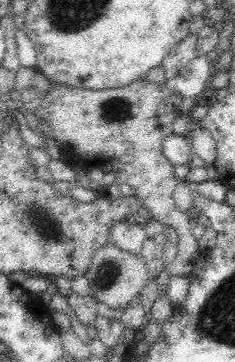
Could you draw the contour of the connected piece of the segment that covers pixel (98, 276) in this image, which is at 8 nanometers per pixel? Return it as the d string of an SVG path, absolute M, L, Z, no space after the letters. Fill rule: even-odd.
M105 243L101 249L93 253L86 278L90 285L90 295L107 304L111 309L127 309L132 297L135 297L146 285L150 278L149 267L142 257L132 255L113 243Z

